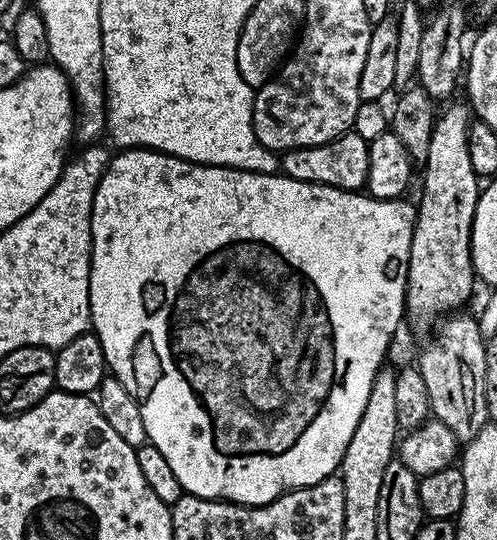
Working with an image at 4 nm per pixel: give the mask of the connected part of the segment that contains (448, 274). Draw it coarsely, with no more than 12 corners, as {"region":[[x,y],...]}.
{"region":[[473,113],[436,115],[421,165],[406,319],[434,325],[477,285]]}

